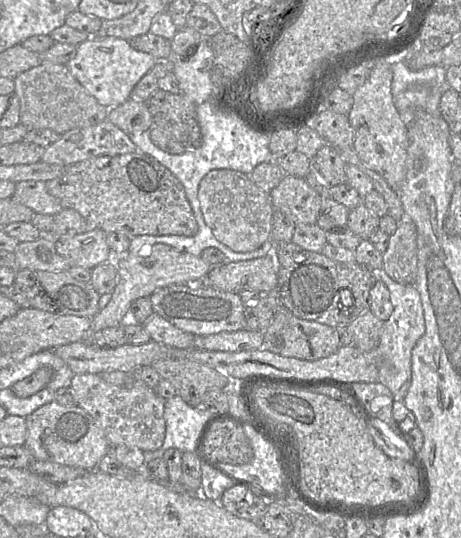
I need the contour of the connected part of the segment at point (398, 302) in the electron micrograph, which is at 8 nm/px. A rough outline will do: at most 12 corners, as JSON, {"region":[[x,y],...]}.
{"region":[[383,269],[394,308],[374,349],[378,382],[403,400],[425,333],[415,284]]}

